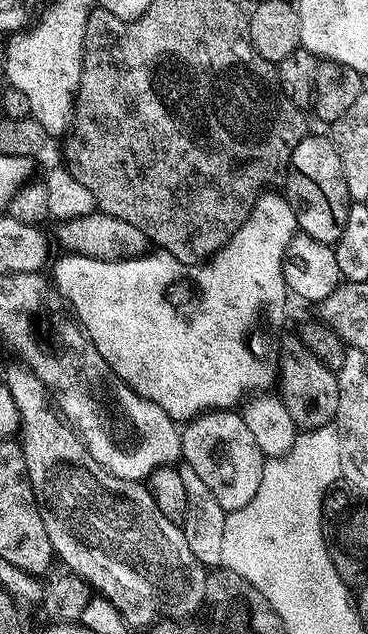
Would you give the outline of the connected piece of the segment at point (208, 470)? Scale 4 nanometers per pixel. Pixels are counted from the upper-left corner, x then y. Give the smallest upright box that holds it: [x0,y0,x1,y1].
[181,409,264,513]

